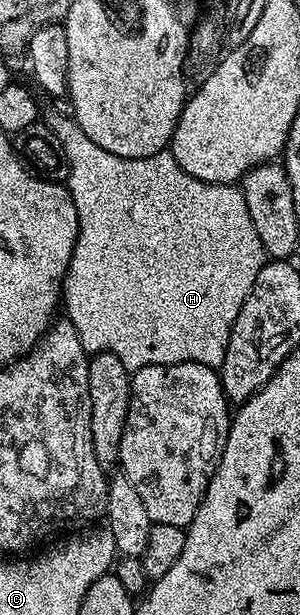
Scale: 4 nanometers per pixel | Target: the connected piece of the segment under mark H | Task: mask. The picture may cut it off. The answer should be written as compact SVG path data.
M61 112L44 113L43 122L63 142L63 154L67 154L69 178L67 187L75 202L75 214L79 218L79 230L75 250L71 254L69 269L63 285L63 312L77 327L79 342L83 342L86 352L110 352L123 362L128 370L136 370L152 364L178 364L179 362L195 362L214 370L220 369L223 358L227 354L227 342L231 338L231 330L235 326L235 318L239 318L239 310L251 294L251 286L255 286L255 277L267 263L265 247L259 242L259 234L255 234L255 222L251 222L251 214L247 214L247 202L243 198L240 187L232 184L212 184L195 178L190 172L179 166L172 151L156 152L147 158L119 158L119 154L111 154L111 150L103 150L103 146L95 146L77 121Z

